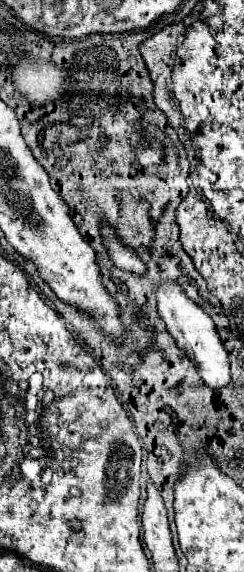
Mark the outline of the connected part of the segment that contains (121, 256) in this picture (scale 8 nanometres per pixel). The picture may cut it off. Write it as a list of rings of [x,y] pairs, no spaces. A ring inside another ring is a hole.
[[[102,226],[102,238],[104,238],[104,246],[106,246],[108,252],[110,252],[112,262],[114,262],[118,268],[122,268],[122,270],[126,270],[126,272],[134,272],[134,274],[138,274],[138,276],[146,272],[144,262],[142,262],[128,246],[122,244],[122,240],[116,236],[116,232],[114,232],[112,226]]]

